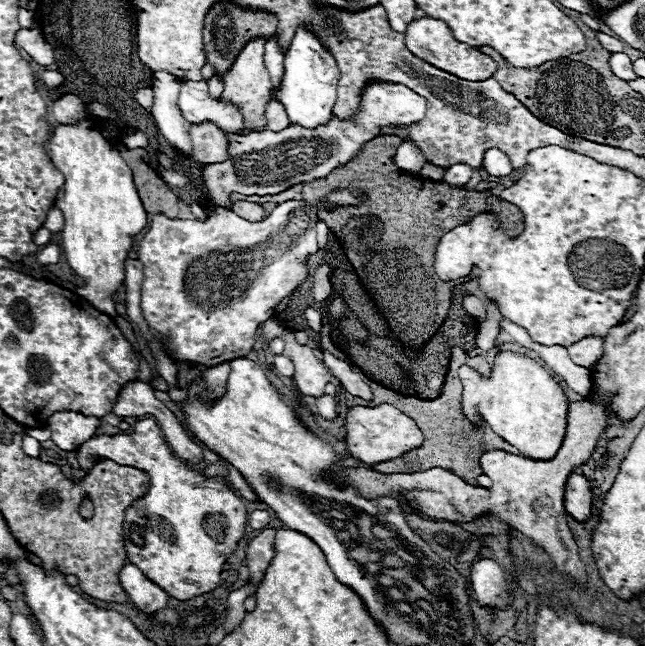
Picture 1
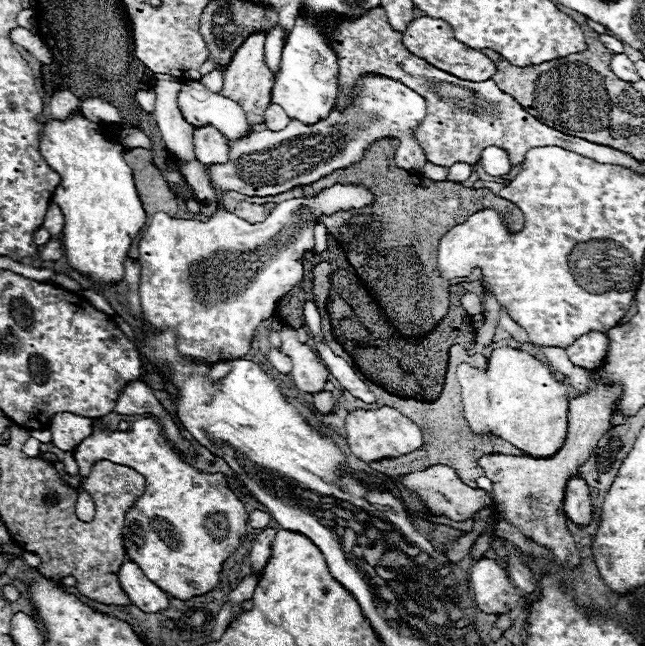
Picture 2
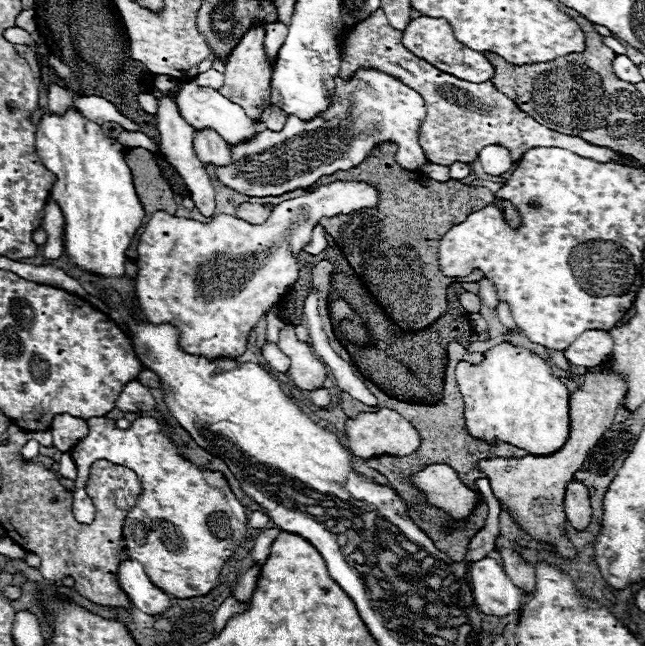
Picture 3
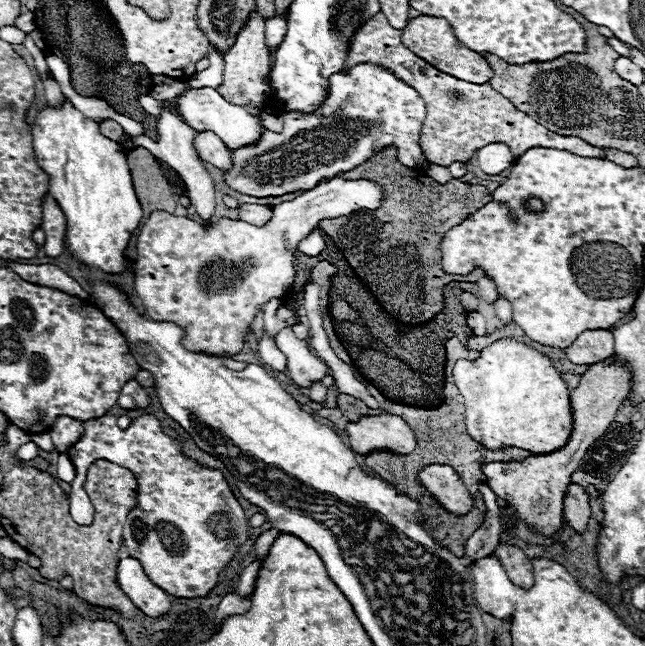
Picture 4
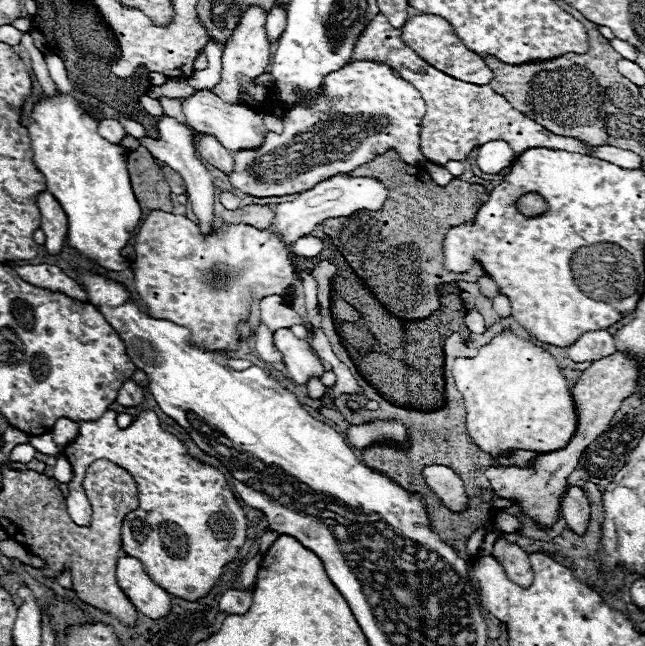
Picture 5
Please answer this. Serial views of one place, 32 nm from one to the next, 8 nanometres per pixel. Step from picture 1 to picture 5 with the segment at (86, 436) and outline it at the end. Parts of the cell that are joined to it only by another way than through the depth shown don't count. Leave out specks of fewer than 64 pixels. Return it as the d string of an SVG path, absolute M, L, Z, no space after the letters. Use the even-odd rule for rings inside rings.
M58 418L50 430L50 436L60 450L64 450L70 442L74 442L78 434L80 434L80 422L74 422L70 418Z

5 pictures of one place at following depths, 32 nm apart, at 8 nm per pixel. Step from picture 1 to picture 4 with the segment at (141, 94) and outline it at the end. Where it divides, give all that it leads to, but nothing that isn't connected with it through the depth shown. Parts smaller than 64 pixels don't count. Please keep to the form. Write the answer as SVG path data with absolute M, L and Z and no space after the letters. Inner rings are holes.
M142 94L138 100L140 100L140 106L142 106L148 114L154 114L154 116L156 116L156 114L160 112L160 102L158 102L158 100L154 100L152 96Z

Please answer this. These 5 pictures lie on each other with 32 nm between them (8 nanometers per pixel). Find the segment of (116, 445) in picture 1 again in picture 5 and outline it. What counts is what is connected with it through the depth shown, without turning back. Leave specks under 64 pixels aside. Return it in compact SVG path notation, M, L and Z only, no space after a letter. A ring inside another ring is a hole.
M108 410L100 420L96 422L82 422L80 424L80 436L68 444L62 452L68 462L72 464L74 478L68 482L68 496L66 496L66 506L70 518L80 526L89 526L91 522L92 507L88 502L82 482L86 468L100 458L106 458L124 470L132 472L136 484L138 484L138 500L140 506L132 510L124 524L122 524L122 548L128 556L138 558L144 564L144 570L148 576L164 588L168 594L174 594L184 600L198 600L204 598L214 584L218 582L218 576L222 574L222 568L238 554L238 548L246 542L246 512L242 510L240 502L232 494L224 474L208 464L198 462L196 458L188 456L184 444L162 430L158 416L152 410L144 410L138 418L128 428L120 428L116 424L116 412Z

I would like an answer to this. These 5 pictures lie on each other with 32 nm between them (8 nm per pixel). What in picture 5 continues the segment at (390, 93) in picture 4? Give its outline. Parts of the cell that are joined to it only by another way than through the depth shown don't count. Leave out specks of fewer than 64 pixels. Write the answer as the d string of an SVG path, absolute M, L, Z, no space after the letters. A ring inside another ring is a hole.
M368 60L346 64L338 72L332 72L324 78L322 94L314 104L310 104L310 108L292 108L284 114L282 134L266 132L260 148L238 150L234 154L234 170L232 174L228 174L228 182L244 194L266 198L296 194L314 188L320 180L326 180L340 172L350 172L370 162L376 154L386 152L388 148L394 148L400 160L410 166L416 166L418 162L424 164L426 158L420 150L420 126L424 114L426 104L420 92L416 92L416 88L412 88L412 84L408 84L406 80L398 78L386 64L376 64Z

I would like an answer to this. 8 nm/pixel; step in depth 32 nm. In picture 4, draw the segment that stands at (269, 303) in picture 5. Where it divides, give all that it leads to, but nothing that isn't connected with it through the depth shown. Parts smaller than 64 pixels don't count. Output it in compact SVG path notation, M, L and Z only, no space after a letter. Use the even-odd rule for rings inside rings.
M270 300L266 306L264 306L264 324L266 324L266 332L276 338L276 332L280 332L282 328L286 326L294 326L296 322L296 314L292 310L288 310L282 300Z

